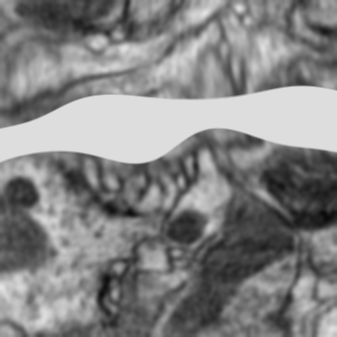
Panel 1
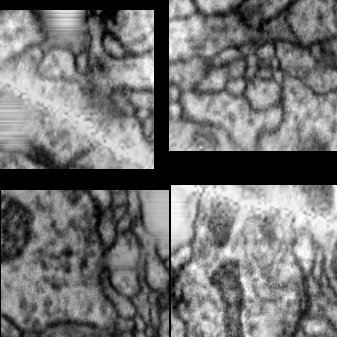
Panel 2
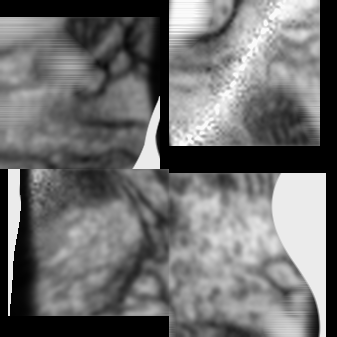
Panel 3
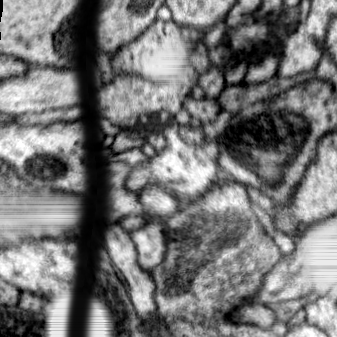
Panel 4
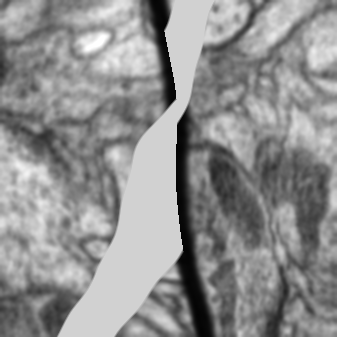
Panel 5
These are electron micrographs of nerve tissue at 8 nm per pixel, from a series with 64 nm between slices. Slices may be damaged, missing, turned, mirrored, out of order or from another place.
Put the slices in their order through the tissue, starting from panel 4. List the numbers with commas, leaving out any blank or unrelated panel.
4, 1, 3, 5, 2

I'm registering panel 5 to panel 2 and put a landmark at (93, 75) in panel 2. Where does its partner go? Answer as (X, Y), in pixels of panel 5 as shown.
(129, 56)

